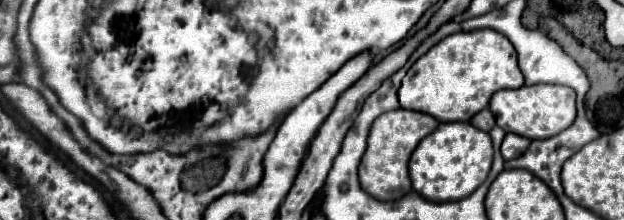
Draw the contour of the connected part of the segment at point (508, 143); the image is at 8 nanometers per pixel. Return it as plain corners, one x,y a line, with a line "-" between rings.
507,134
501,144
501,154
505,160
511,160
521,156
527,150
527,146
529,146
529,138
523,138
519,134

